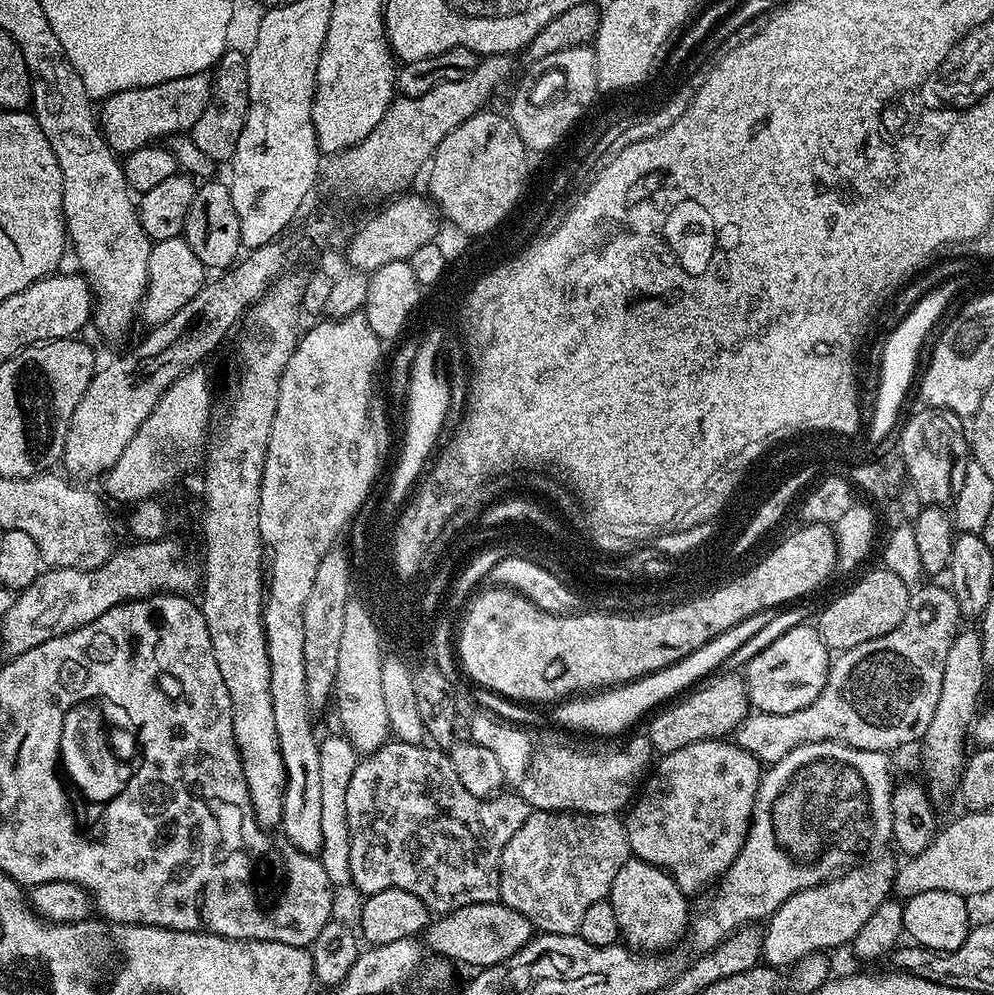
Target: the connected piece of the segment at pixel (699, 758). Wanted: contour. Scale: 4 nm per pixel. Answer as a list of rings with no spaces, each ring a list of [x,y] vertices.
[[[724,738],[682,746],[682,750],[661,755],[659,760],[627,813],[628,847],[635,859],[645,860],[647,864],[658,866],[672,876],[684,893],[700,892],[708,883],[711,885],[719,881],[742,850],[748,836],[748,823],[752,820],[752,807],[760,785],[762,764],[735,742]]]

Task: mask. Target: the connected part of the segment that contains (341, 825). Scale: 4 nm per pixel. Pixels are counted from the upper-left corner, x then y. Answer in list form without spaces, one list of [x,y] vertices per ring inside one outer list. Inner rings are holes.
[[[337,734],[319,741],[318,763],[322,769],[322,846],[318,853],[320,865],[326,870],[333,886],[347,885],[350,874],[350,837],[346,818],[346,792],[350,787],[350,778],[356,769],[358,753],[347,736]]]

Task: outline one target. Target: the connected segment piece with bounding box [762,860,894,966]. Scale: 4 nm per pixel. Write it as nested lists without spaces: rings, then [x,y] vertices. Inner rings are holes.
[[[872,860],[869,864],[862,865],[861,868],[852,868],[849,872],[844,872],[841,876],[826,881],[825,884],[813,882],[809,888],[801,888],[799,892],[786,898],[767,921],[768,929],[763,929],[763,963],[768,966],[781,966],[780,964],[791,966],[812,952],[824,952],[829,950],[828,948],[838,947],[839,944],[847,945],[859,934],[866,920],[874,914],[875,908],[889,897],[892,892],[893,872],[894,864],[890,861]]]

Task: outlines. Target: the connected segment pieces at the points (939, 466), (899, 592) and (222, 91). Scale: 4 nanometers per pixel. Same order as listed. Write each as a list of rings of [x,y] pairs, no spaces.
[[[931,406],[921,407],[921,412],[916,412],[908,421],[903,421],[902,427],[899,429],[899,445],[898,454],[904,460],[904,471],[907,479],[910,481],[910,487],[914,490],[918,490],[918,498],[920,499],[921,505],[924,506],[948,506],[955,501],[956,495],[962,490],[964,475],[966,474],[967,466],[970,463],[970,436],[966,431],[965,421],[958,414],[954,414],[950,410],[945,408],[933,408]]]
[[[881,568],[866,575],[848,592],[828,605],[820,622],[818,621],[818,629],[829,649],[838,652],[872,641],[898,626],[905,616],[909,595],[909,585],[892,571]]]
[[[235,46],[221,54],[214,68],[214,87],[212,97],[202,110],[202,118],[194,122],[190,135],[194,146],[206,154],[213,162],[231,161],[234,150],[238,150],[238,138],[242,138],[242,126],[246,126],[246,114],[250,106],[250,82],[248,81],[248,61],[245,53]]]

